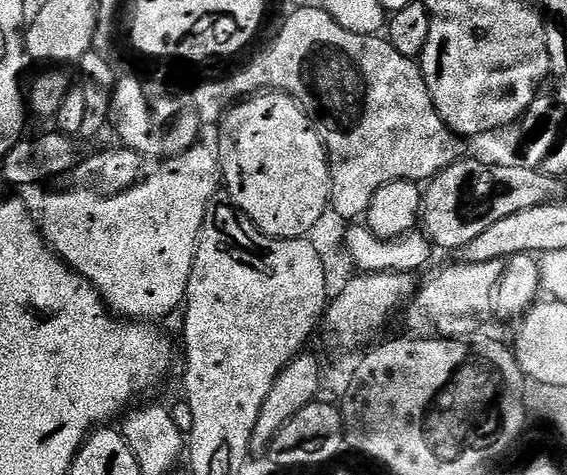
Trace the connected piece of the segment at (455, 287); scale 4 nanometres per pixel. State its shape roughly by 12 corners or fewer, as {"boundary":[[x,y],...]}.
{"boundary":[[503,259],[446,265],[404,310],[411,334],[469,337],[494,312]]}

